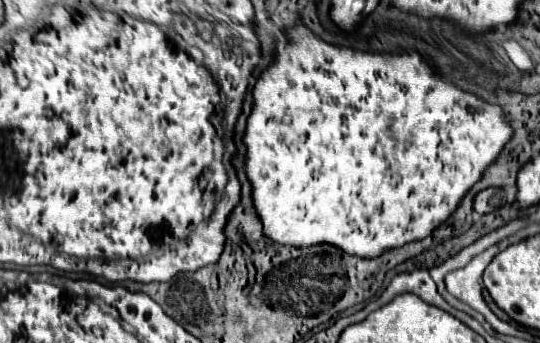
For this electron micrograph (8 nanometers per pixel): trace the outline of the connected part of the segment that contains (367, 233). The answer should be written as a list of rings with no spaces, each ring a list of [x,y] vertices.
[[[304,26],[292,28],[288,36],[292,38],[292,44],[284,44],[284,48],[278,50],[276,62],[260,76],[260,80],[254,86],[252,94],[256,102],[248,118],[248,128],[244,136],[244,142],[248,146],[246,174],[254,188],[254,206],[262,218],[264,234],[276,240],[278,244],[312,246],[318,242],[328,242],[328,244],[342,248],[348,254],[356,254],[362,258],[374,258],[374,256],[380,256],[388,248],[398,248],[398,246],[404,246],[406,242],[420,240],[428,236],[440,222],[444,222],[454,212],[462,196],[480,180],[486,166],[490,166],[500,156],[504,144],[512,136],[512,128],[506,124],[500,106],[484,104],[474,94],[466,94],[466,100],[452,100],[454,94],[464,94],[464,92],[452,86],[448,80],[436,78],[436,72],[430,70],[428,64],[416,52],[392,56],[392,54],[356,52],[350,48],[334,48],[322,42],[318,36],[314,36]]]

